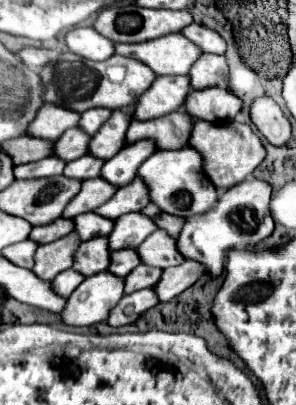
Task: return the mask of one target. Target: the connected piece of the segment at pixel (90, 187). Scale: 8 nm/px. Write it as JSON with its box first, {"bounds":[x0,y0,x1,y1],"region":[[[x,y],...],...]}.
{"bounds":[62,178,116,218],"region":[[[102,178],[96,180],[84,180],[80,192],[68,202],[68,206],[62,212],[62,218],[74,218],[84,212],[92,212],[100,204],[108,202],[110,196],[116,192],[116,186],[108,184]]]}

